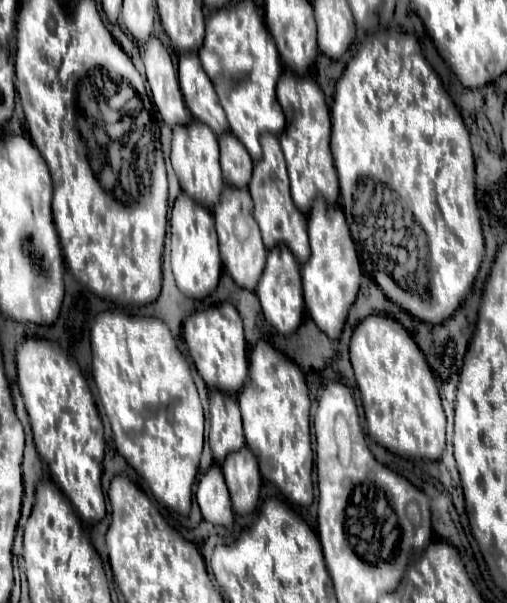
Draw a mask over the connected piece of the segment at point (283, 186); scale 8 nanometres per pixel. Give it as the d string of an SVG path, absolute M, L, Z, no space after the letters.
M263 134L261 138L263 156L253 168L253 178L249 182L249 192L253 198L253 218L257 220L263 242L267 248L273 248L279 242L285 242L299 264L305 264L309 258L309 246L307 246L307 218L303 212L297 210L297 206L291 200L291 188L287 178L287 168L283 162L283 150L279 146L279 138L275 134Z

